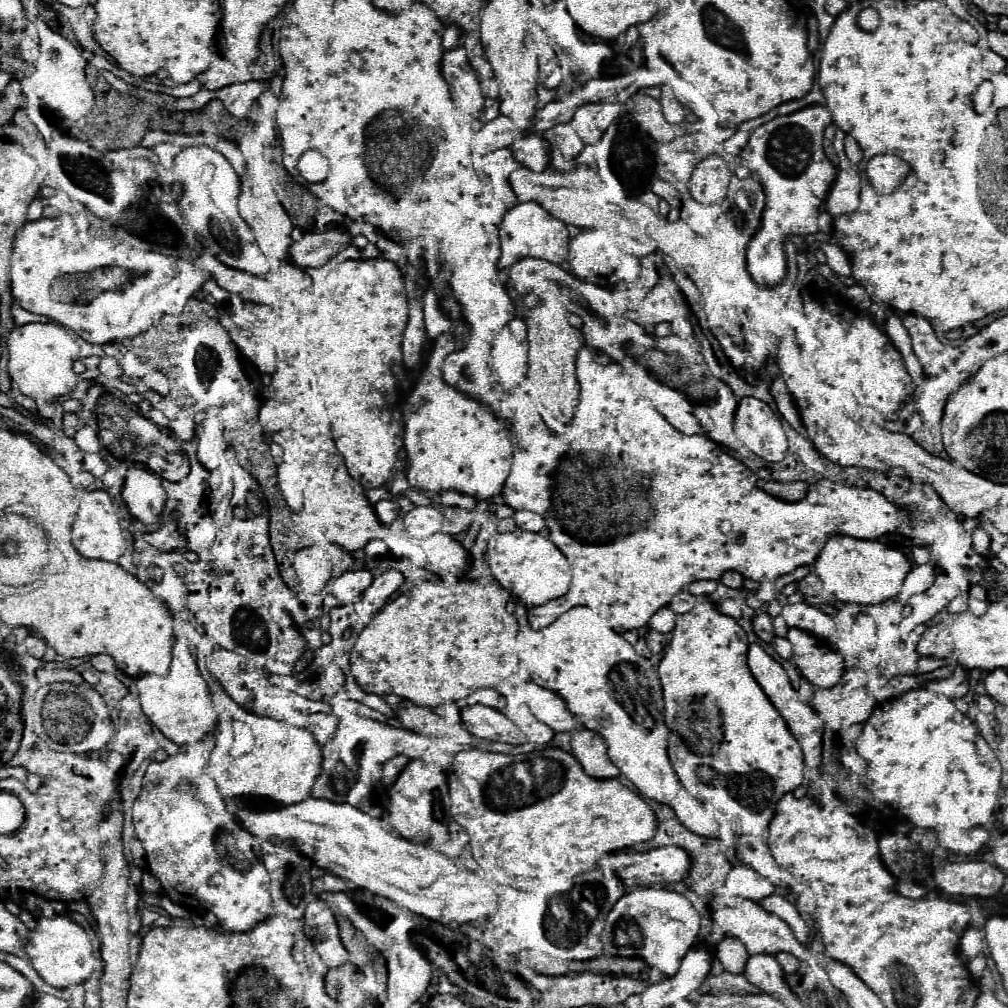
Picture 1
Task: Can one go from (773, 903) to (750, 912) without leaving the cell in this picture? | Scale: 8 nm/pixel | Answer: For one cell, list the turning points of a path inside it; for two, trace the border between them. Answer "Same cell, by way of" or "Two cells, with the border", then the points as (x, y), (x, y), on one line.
Two cells, with the border (760, 903), (764, 910), (775, 914), (792, 929), (794, 936), (800, 944), (808, 946)

